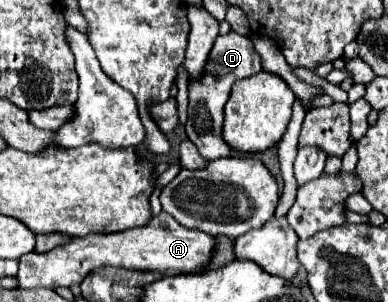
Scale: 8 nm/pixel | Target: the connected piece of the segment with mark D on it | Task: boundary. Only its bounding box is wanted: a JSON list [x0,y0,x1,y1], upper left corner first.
[185,33,261,161]

